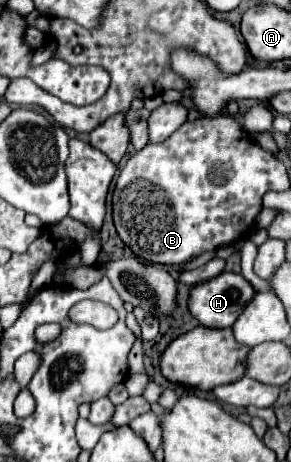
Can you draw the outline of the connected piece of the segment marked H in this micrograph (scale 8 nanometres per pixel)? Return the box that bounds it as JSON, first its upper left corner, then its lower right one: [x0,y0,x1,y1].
[188,272,254,328]

